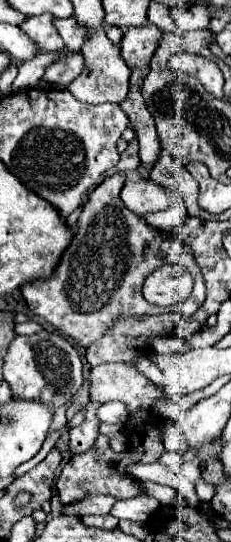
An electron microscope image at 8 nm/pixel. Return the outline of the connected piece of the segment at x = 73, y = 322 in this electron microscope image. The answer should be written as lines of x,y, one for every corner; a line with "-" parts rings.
117,173
107,177
89,193
89,201
79,217
73,243
61,257
53,277
45,283
27,283
27,287
21,287
31,313
39,315
49,325
85,347
101,337
119,315
159,315
167,311
165,307
147,303
141,293
145,277
167,263
179,263
181,267
189,269
195,279
193,291
183,305
199,309
205,301
201,269
195,265
189,247
161,235
141,217
129,211
119,199
123,183
125,173

